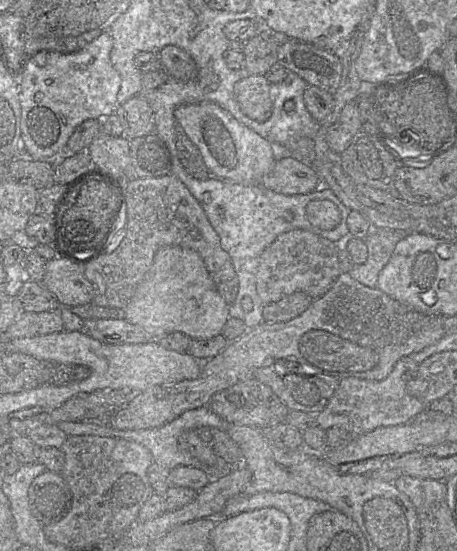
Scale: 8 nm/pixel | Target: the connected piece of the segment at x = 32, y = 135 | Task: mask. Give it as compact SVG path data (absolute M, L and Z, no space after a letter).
M103 29L103 33L97 39L74 53L40 51L17 75L21 144L30 159L42 161L62 155L66 150L67 141L81 123L88 119L103 119L115 114L121 77L111 64L112 47L113 38Z

